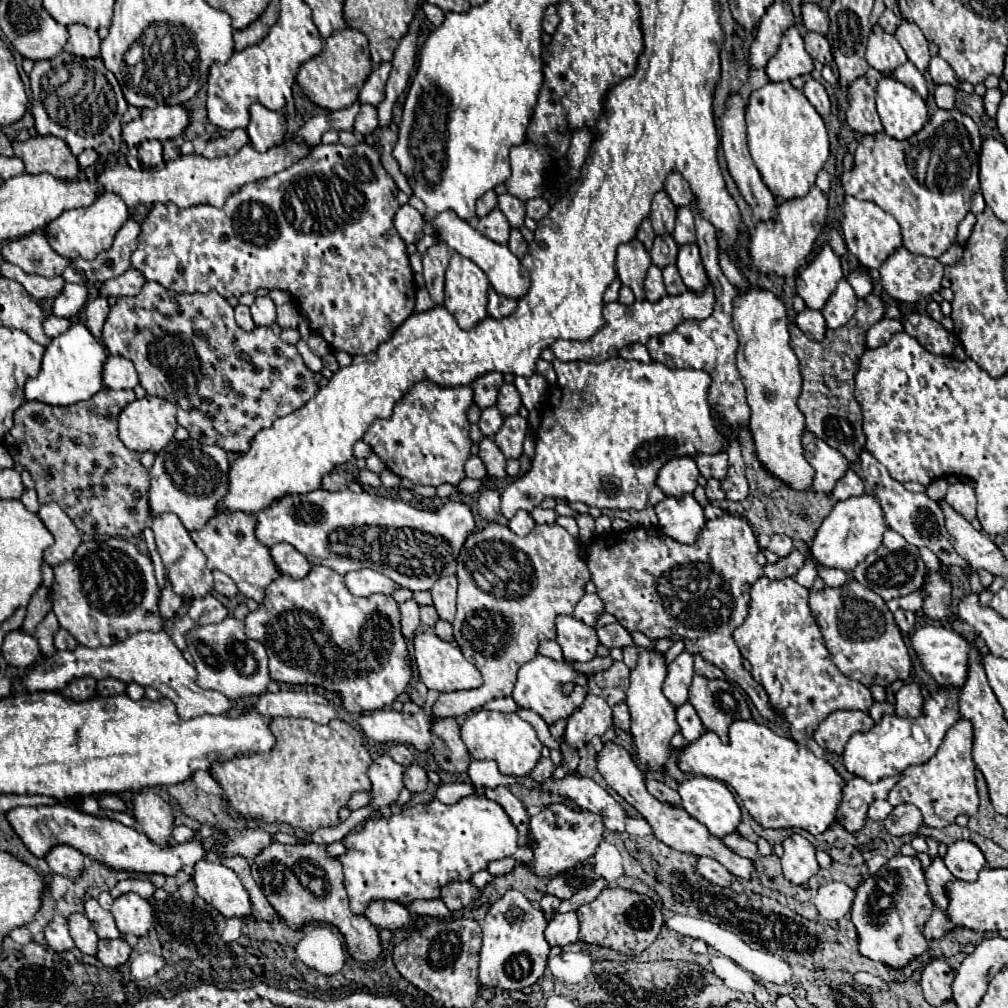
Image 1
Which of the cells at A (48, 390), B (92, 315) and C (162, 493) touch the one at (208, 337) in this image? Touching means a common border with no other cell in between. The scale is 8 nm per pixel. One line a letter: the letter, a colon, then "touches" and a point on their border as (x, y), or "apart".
A: touches (104, 346)
B: touches (104, 322)
C: touches (208, 444)

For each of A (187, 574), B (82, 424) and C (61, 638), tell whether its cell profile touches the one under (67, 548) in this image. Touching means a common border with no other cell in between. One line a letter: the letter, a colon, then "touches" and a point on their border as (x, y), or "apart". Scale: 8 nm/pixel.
A: apart
B: touches (67, 515)
C: apart

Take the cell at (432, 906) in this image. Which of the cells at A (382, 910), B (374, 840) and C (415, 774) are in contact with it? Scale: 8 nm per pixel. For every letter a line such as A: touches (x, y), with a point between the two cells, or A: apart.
A: touches (408, 910)
B: touches (421, 898)
C: apart

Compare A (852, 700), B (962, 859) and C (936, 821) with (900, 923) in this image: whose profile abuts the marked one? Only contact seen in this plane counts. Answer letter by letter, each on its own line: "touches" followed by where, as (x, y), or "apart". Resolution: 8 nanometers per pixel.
A: apart
B: apart
C: apart

